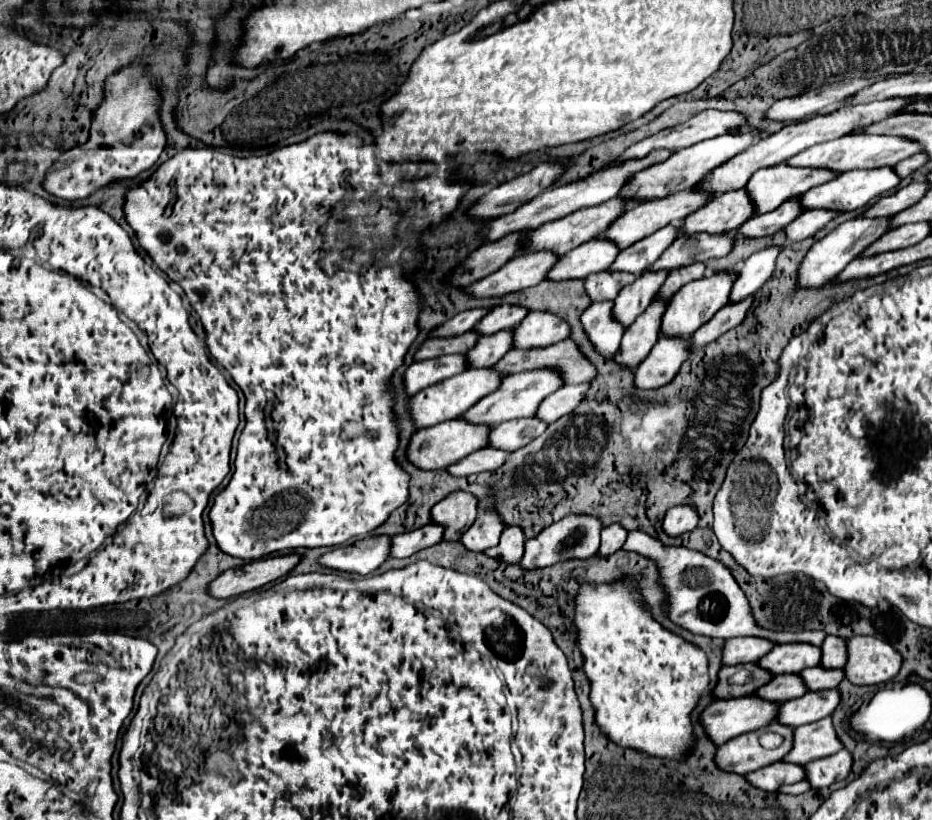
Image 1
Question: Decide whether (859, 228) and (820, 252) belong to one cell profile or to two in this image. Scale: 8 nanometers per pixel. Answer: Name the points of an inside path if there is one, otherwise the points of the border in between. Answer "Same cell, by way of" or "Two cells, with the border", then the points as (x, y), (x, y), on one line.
Same cell, by way of (839, 240)

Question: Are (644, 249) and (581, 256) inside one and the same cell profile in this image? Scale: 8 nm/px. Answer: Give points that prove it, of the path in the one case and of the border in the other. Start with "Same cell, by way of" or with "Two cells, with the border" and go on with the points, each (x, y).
Two cells, with the border (607, 271), (607, 268), (609, 268), (609, 266), (611, 266), (611, 264), (615, 261), (615, 258), (617, 258), (620, 251)

